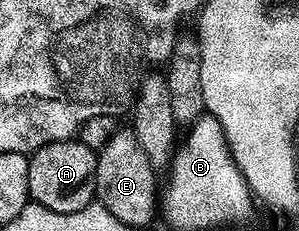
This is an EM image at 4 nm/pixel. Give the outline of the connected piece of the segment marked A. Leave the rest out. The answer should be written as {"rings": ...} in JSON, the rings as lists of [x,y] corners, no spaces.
{"rings":[[[77,140],[44,144],[29,155],[28,192],[31,202],[39,202],[52,212],[80,212],[95,201],[94,177],[98,156],[88,144]]]}

